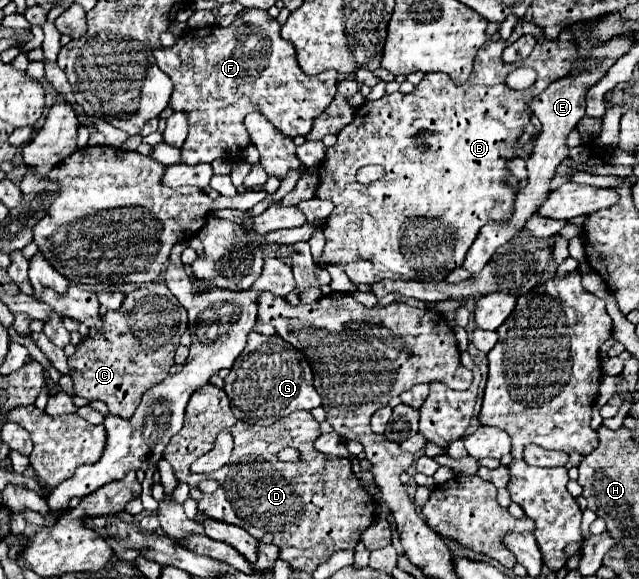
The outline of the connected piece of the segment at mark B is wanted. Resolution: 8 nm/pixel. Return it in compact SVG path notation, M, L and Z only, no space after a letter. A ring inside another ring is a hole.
M520 20L506 42L486 42L478 50L472 76L466 84L454 84L446 73L426 74L412 94L394 92L360 106L356 118L338 134L338 144L326 150L326 160L320 166L324 168L320 198L336 204L334 212L326 218L326 262L340 266L354 284L374 284L384 278L442 282L454 268L462 266L480 228L488 222L508 222L512 214L514 188L504 182L508 176L506 162L514 158L514 146L522 136L524 124L530 122L532 112L528 102L546 90L550 82L564 78L576 58L578 50L570 28L556 40L546 40L540 28ZM524 34L536 38L532 54L516 64L506 64L502 60L504 48ZM518 66L532 66L538 72L538 80L532 88L516 92L506 86L508 72ZM420 144L426 144L428 150L420 152ZM382 160L388 160L388 172L382 180L366 186L356 180L356 172L362 166L382 164Z

